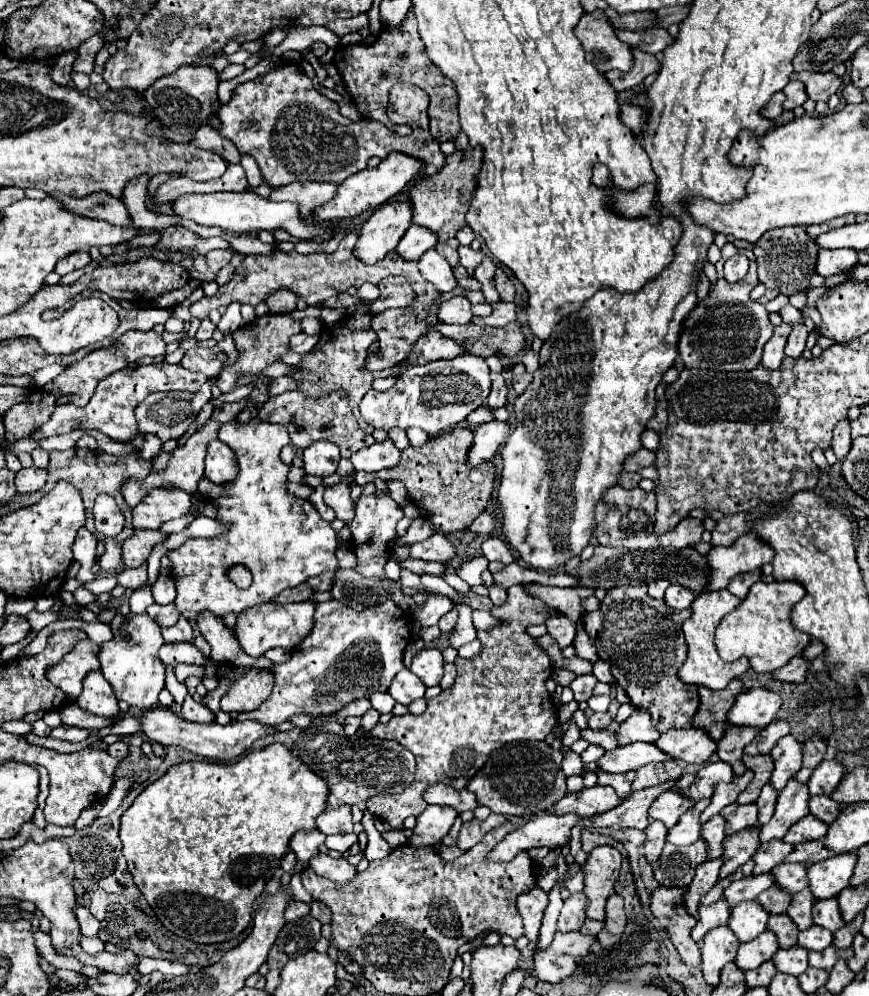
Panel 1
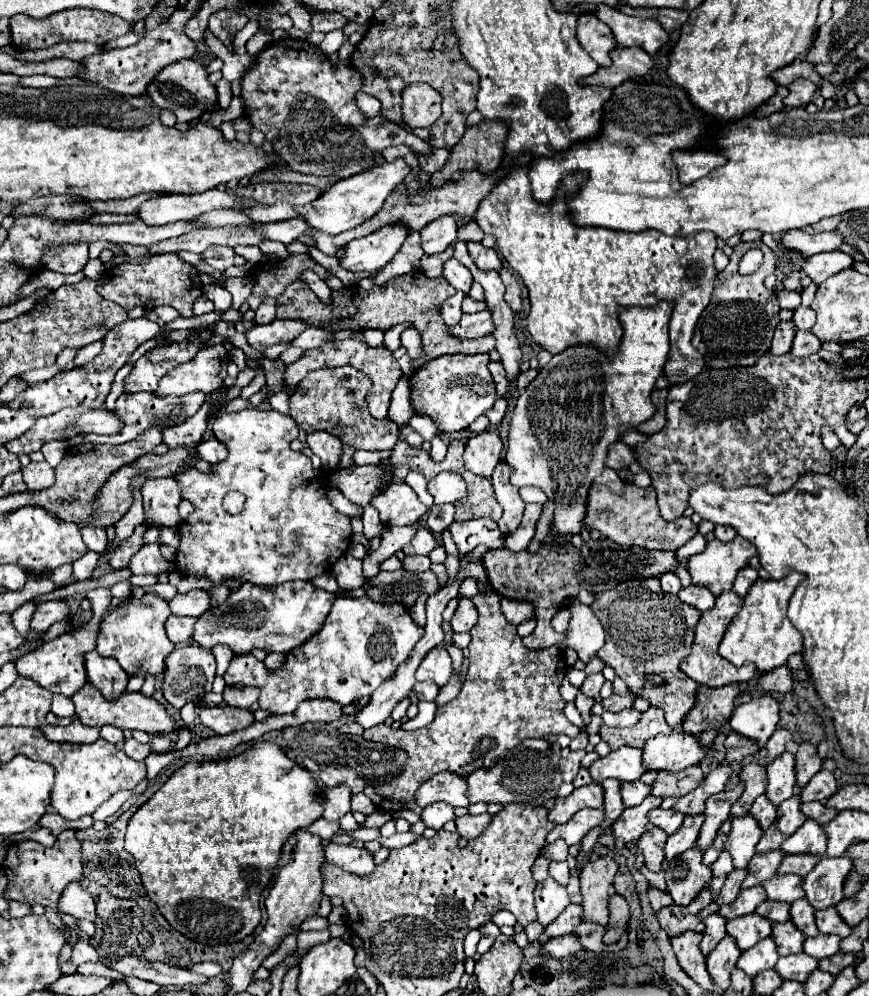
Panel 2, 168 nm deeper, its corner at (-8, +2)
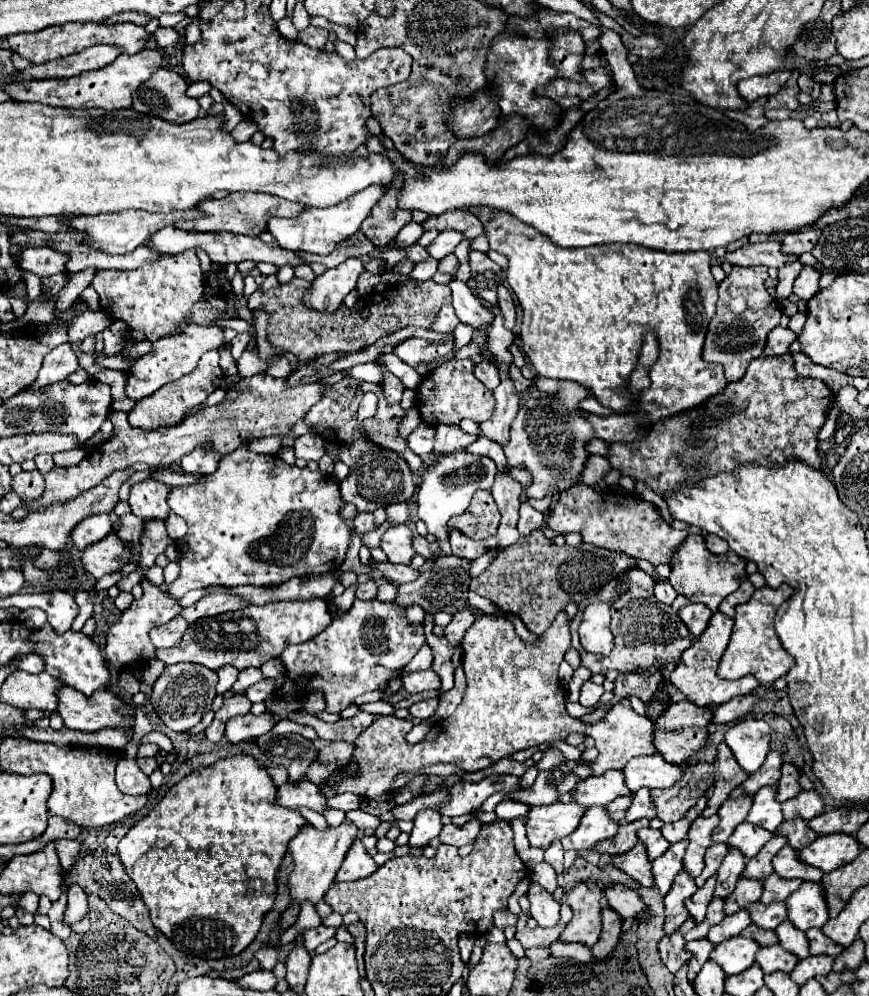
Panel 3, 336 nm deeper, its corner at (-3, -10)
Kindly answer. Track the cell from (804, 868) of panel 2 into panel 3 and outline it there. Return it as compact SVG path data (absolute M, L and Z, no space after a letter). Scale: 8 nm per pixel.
M772 872L766 880L764 880L764 894L762 894L762 902L770 904L776 900L786 900L794 890L798 890L798 886L802 884L802 880L784 880L780 878L776 872Z

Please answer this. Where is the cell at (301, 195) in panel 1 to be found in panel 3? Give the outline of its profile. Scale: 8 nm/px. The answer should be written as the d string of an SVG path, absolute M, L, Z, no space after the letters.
M232 192L226 198L208 198L202 204L198 204L202 218L196 220L180 220L176 226L182 230L198 230L198 232L234 232L234 234L246 234L246 236L260 236L268 232L268 220L272 216L284 216L294 218L300 216L302 210L306 210L304 204L294 204L290 200L282 200L278 196L270 194L250 194L250 192Z

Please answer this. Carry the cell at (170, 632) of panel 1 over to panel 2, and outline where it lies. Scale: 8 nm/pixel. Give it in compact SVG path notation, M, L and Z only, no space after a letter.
M171 614L167 618L167 624L165 624L165 630L167 630L169 640L175 642L175 644L187 642L191 638L191 634L193 634L193 624L195 624L195 618L189 618L189 616L179 618L179 616Z

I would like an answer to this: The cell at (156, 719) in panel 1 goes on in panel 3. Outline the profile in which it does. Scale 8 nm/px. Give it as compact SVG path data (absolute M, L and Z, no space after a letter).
M64 686L58 692L58 714L66 728L80 732L98 732L102 728L120 728L130 732L134 718L120 714L128 706L118 694L110 690L98 690L94 696L82 696L76 688Z

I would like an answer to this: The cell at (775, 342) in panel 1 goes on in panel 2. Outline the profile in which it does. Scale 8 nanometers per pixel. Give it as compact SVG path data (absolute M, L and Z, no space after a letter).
M779 322L779 326L775 328L775 336L773 336L773 344L771 344L771 354L781 356L791 352L791 342L795 336L795 324L793 322Z

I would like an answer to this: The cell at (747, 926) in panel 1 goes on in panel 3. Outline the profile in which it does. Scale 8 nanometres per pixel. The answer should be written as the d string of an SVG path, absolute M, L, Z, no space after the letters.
M734 936L720 942L712 950L710 958L718 962L728 976L732 976L750 968L754 964L754 956L758 950L760 950L760 944L756 944L754 940L744 938L744 936Z

